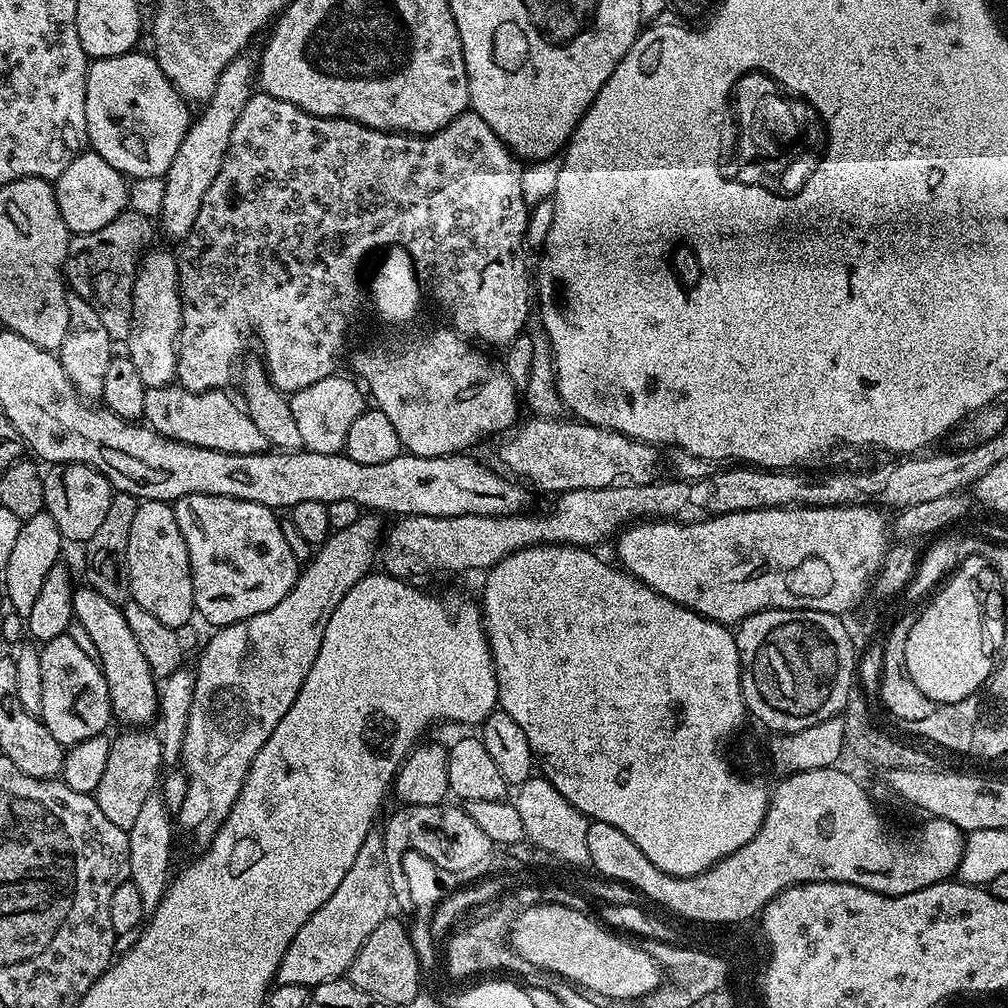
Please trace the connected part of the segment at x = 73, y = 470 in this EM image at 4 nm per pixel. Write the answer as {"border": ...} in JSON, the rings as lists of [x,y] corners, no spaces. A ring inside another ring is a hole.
{"border":[[[53,464],[44,472],[44,511],[54,518],[65,541],[87,542],[94,538],[98,526],[106,519],[113,495],[112,483],[88,464]]]}

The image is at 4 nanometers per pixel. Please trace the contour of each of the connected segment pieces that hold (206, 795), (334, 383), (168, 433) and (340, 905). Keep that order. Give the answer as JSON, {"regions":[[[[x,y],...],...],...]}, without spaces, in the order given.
{"regions":[[[[362,514],[358,518],[358,522],[354,522],[354,526],[346,526],[346,530],[333,531],[328,539],[315,549],[312,561],[303,565],[300,577],[296,579],[296,585],[292,587],[290,594],[286,594],[286,598],[282,598],[282,602],[278,602],[278,606],[274,606],[270,610],[262,610],[262,614],[254,614],[245,620],[227,624],[225,628],[216,628],[208,643],[199,649],[198,657],[200,656],[200,661],[194,664],[194,686],[192,687],[192,701],[188,707],[186,734],[182,738],[182,746],[180,747],[179,763],[182,765],[184,775],[188,778],[188,785],[186,786],[186,798],[182,798],[182,806],[178,813],[179,831],[181,828],[188,835],[189,842],[197,848],[196,850],[207,848],[208,843],[216,837],[218,830],[224,824],[224,820],[230,814],[230,810],[242,790],[244,779],[258,754],[258,750],[262,750],[262,746],[266,746],[266,738],[270,738],[270,734],[274,734],[274,726],[278,726],[278,722],[282,722],[282,718],[286,718],[286,710],[290,710],[290,706],[294,706],[294,698],[298,698],[298,694],[302,690],[302,682],[306,682],[306,674],[310,674],[310,666],[314,666],[314,658],[318,658],[318,650],[322,646],[322,638],[326,634],[326,622],[330,622],[330,614],[334,614],[338,602],[342,602],[342,598],[346,598],[348,591],[363,576],[369,575],[373,571],[372,563],[375,560],[377,563],[378,553],[382,548],[380,520],[379,515]]],[[[340,375],[327,376],[322,382],[314,382],[314,386],[291,393],[288,405],[294,414],[294,422],[298,422],[298,434],[302,434],[304,448],[309,452],[343,453],[350,426],[354,426],[354,420],[366,411],[365,389],[355,379],[347,380]]],[[[176,382],[145,388],[143,419],[147,427],[153,428],[158,434],[171,440],[186,442],[190,446],[213,448],[230,454],[254,454],[265,451],[269,447],[266,438],[262,438],[258,426],[254,426],[247,411],[239,403],[236,405],[228,394],[224,390],[191,392],[181,388]]],[[[373,830],[366,834],[362,847],[350,870],[346,870],[346,878],[342,878],[342,886],[310,914],[308,921],[294,934],[294,942],[282,954],[282,962],[276,971],[276,984],[298,986],[303,984],[311,990],[318,984],[331,980],[339,980],[347,973],[354,962],[355,955],[363,946],[370,934],[374,933],[378,924],[390,916],[394,901],[390,886],[390,866],[386,866],[386,846],[383,831]]]]}

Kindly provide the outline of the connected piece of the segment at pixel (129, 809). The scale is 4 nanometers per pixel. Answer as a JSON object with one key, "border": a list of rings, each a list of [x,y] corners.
{"border":[[[124,730],[120,737],[115,737],[110,746],[110,758],[106,758],[106,770],[102,773],[102,782],[98,782],[95,798],[98,810],[114,822],[114,826],[127,829],[134,826],[136,816],[142,811],[146,798],[157,791],[161,779],[162,757],[164,748],[160,737],[152,730]]]}

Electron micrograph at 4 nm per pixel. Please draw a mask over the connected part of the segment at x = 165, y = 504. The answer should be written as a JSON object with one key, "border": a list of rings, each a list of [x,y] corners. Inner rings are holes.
{"border":[[[142,500],[130,525],[130,538],[126,546],[130,596],[142,610],[147,610],[176,629],[182,626],[192,612],[196,611],[190,558],[182,530],[178,530],[176,509],[167,500]]]}

